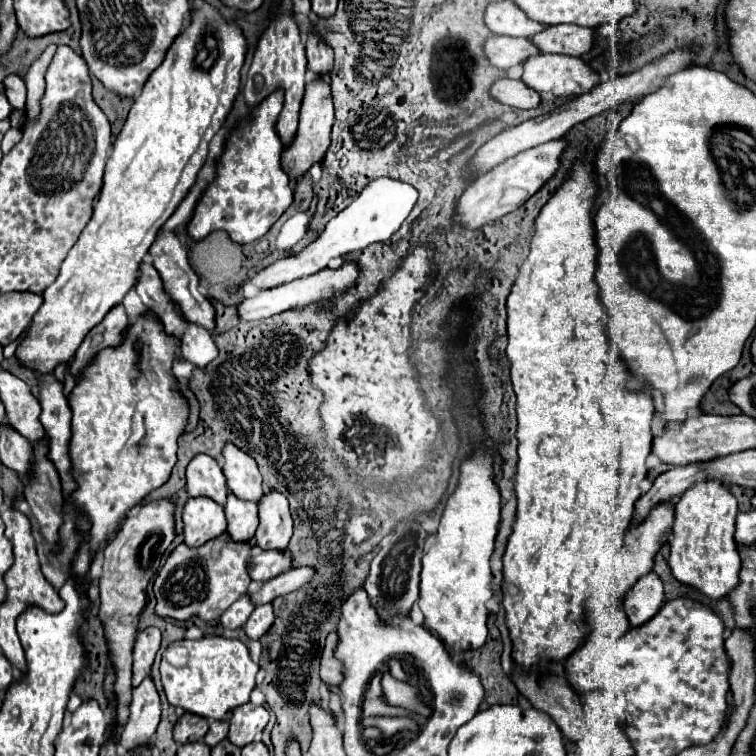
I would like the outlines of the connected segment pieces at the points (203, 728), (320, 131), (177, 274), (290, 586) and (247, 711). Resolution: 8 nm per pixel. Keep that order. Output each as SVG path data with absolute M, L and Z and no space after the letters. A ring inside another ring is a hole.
M186 712L178 722L176 722L176 728L174 728L174 740L178 744L186 744L186 742L198 742L206 736L208 732L208 720L198 716L198 714L192 714L192 712Z
M316 76L314 80L310 80L306 84L306 92L302 98L302 108L300 108L300 124L298 130L292 138L292 142L284 148L282 152L282 162L284 162L284 170L288 170L288 174L298 180L302 174L308 172L308 168L322 160L328 146L330 146L330 130L334 124L334 106L332 106L332 90L330 90L330 82L326 80L326 76Z
M160 230L158 232L154 244L150 246L150 260L152 260L152 266L158 270L158 274L162 276L166 290L172 294L172 300L176 300L176 304L180 304L184 316L192 324L200 324L208 332L214 332L216 330L216 310L214 310L212 302L198 290L200 276L192 270L192 266L188 262L188 252L174 230Z
M312 566L290 568L288 572L264 582L262 588L256 594L252 594L252 600L256 600L256 604L272 602L276 596L290 594L290 592L302 588L304 584L308 584L314 578L314 574L316 574L316 570L312 570Z
M252 702L242 704L234 710L230 718L230 734L228 740L236 746L246 746L248 742L254 740L258 732L264 730L268 724L268 710L264 706L254 706Z

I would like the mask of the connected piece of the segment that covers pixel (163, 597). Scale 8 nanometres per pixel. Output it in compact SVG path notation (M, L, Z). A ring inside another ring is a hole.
M222 532L200 548L186 546L184 542L178 544L154 580L154 596L158 602L156 614L182 622L192 616L198 616L200 620L218 620L222 612L226 612L230 604L248 590L252 542L254 540L234 542L228 532Z

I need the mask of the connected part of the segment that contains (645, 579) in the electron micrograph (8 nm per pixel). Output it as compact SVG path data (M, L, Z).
M654 572L642 576L624 598L624 610L632 626L648 622L662 604L664 604L664 584L660 576Z

